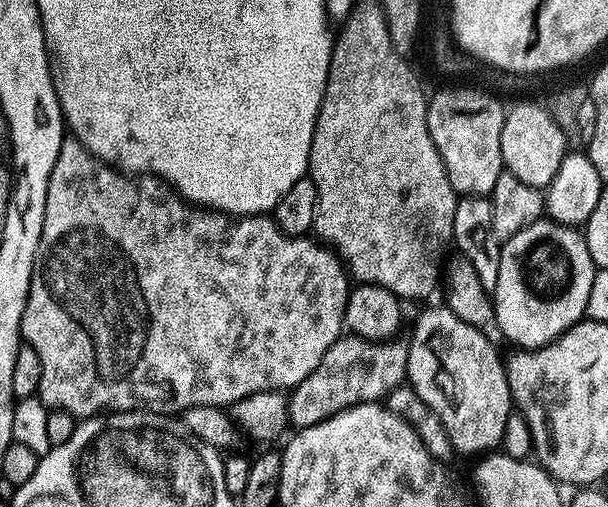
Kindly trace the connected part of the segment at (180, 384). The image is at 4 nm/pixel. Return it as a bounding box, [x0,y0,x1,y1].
[21,136,351,420]

